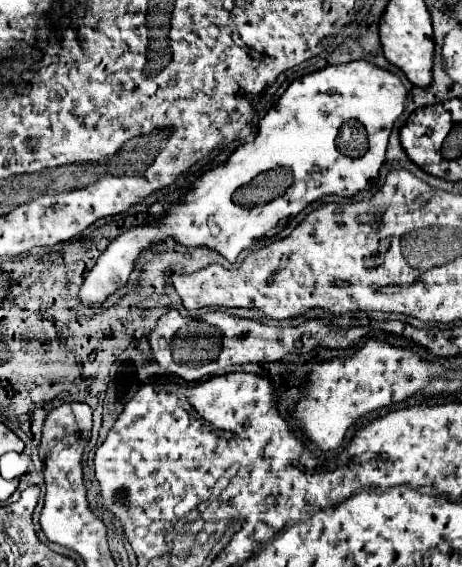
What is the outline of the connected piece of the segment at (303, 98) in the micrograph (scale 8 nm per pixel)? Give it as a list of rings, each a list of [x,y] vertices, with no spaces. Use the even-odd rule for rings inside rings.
[[[368,61],[330,65],[330,67],[324,67],[320,71],[314,71],[310,75],[304,75],[292,81],[290,87],[284,91],[284,95],[280,97],[280,101],[260,119],[258,135],[252,143],[238,147],[230,155],[226,165],[204,173],[192,185],[190,193],[168,211],[168,217],[164,221],[130,229],[110,243],[110,247],[100,255],[100,259],[92,267],[92,271],[84,277],[84,285],[80,289],[80,301],[84,305],[98,305],[98,303],[104,303],[106,297],[112,295],[116,289],[124,287],[138,253],[150,247],[150,243],[166,241],[168,237],[172,237],[180,245],[210,247],[218,251],[220,255],[224,255],[230,263],[234,263],[242,249],[248,249],[256,241],[268,239],[280,233],[292,217],[296,217],[308,203],[320,199],[322,195],[352,197],[354,193],[362,189],[370,189],[378,181],[378,171],[384,163],[388,137],[390,137],[394,121],[402,115],[406,107],[406,97],[408,97],[408,91],[396,75]],[[274,167],[290,167],[294,173],[294,183],[288,187],[288,191],[282,197],[276,197],[264,207],[242,207],[242,205],[232,203],[232,195],[238,187],[250,183],[256,173],[268,171]]]

